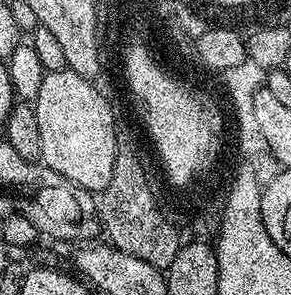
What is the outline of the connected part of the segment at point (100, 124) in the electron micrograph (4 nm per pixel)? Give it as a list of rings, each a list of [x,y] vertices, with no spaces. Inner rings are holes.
[[[71,69],[52,71],[40,83],[40,95],[32,104],[44,147],[41,164],[98,195],[112,179],[120,142],[114,134],[114,109],[94,84],[91,78],[76,75]]]

